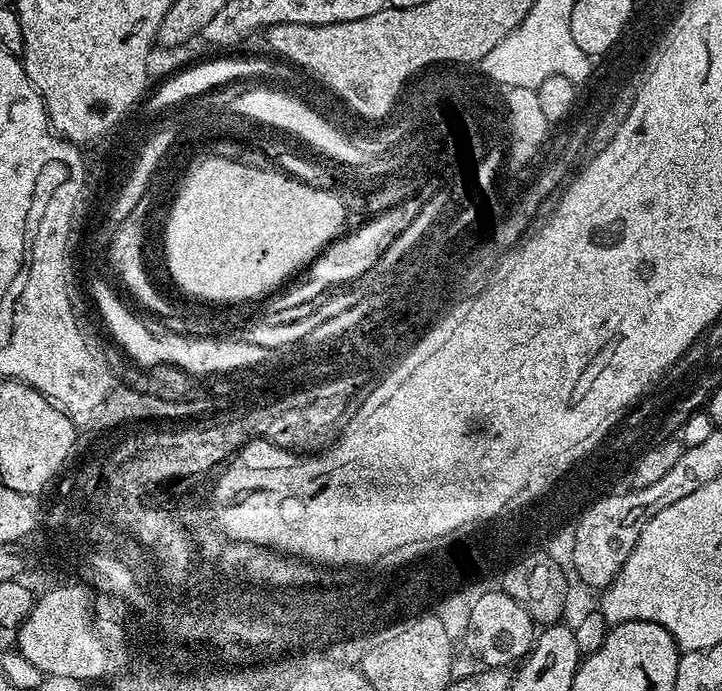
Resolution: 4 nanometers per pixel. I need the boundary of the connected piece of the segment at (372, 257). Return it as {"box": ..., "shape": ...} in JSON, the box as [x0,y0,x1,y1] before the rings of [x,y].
{"box":[281,203,413,310],"shape":[[[389,203],[384,211],[366,219],[359,227],[353,227],[347,234],[333,240],[320,253],[320,263],[316,264],[316,268],[311,268],[295,282],[287,285],[286,298],[281,302],[281,309],[288,310],[288,308],[298,307],[299,304],[312,304],[323,292],[328,292],[339,284],[348,284],[351,280],[359,281],[363,278],[379,262],[380,256],[390,250],[391,244],[401,239],[404,236],[403,232],[408,232],[413,227],[408,220],[392,220],[392,228],[388,228],[388,216],[392,216],[392,212],[396,210],[397,203]]]}

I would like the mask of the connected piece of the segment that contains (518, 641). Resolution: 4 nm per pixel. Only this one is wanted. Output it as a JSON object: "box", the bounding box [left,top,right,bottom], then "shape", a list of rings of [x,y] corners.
{"box":[462,590,538,668],"shape":[[[484,590],[470,612],[469,626],[462,640],[464,644],[468,643],[469,650],[481,660],[481,665],[502,668],[523,661],[531,653],[537,635],[538,628],[532,616],[518,601],[501,590]]]}

